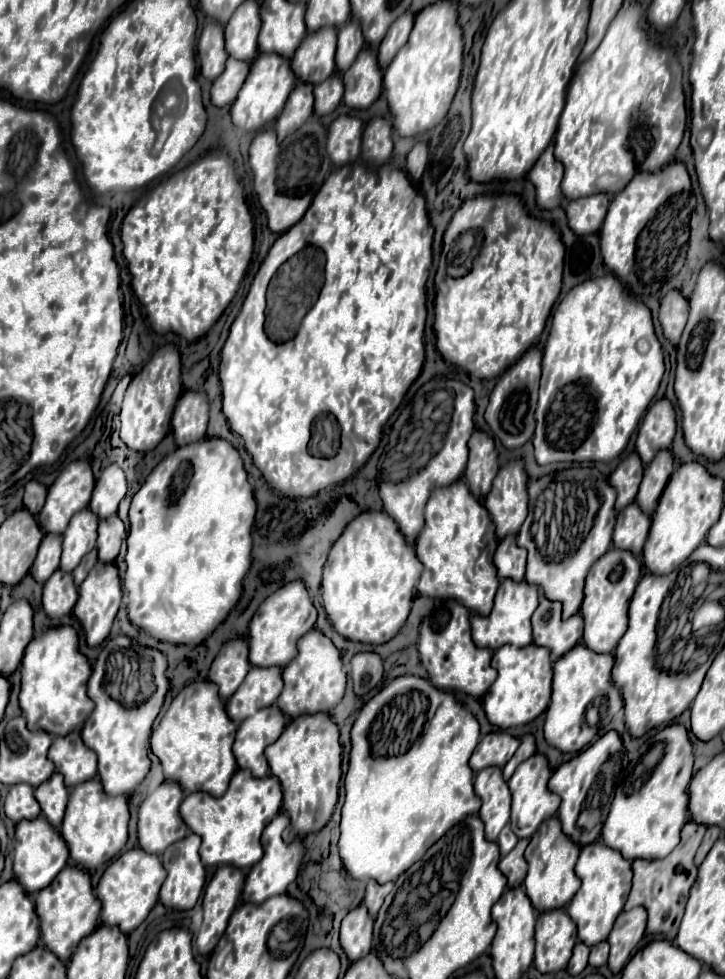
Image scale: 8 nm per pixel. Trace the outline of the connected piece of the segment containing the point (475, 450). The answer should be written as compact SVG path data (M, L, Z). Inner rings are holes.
M474 431L470 443L470 459L464 481L478 501L484 501L492 489L492 481L500 469L494 441L484 431Z

